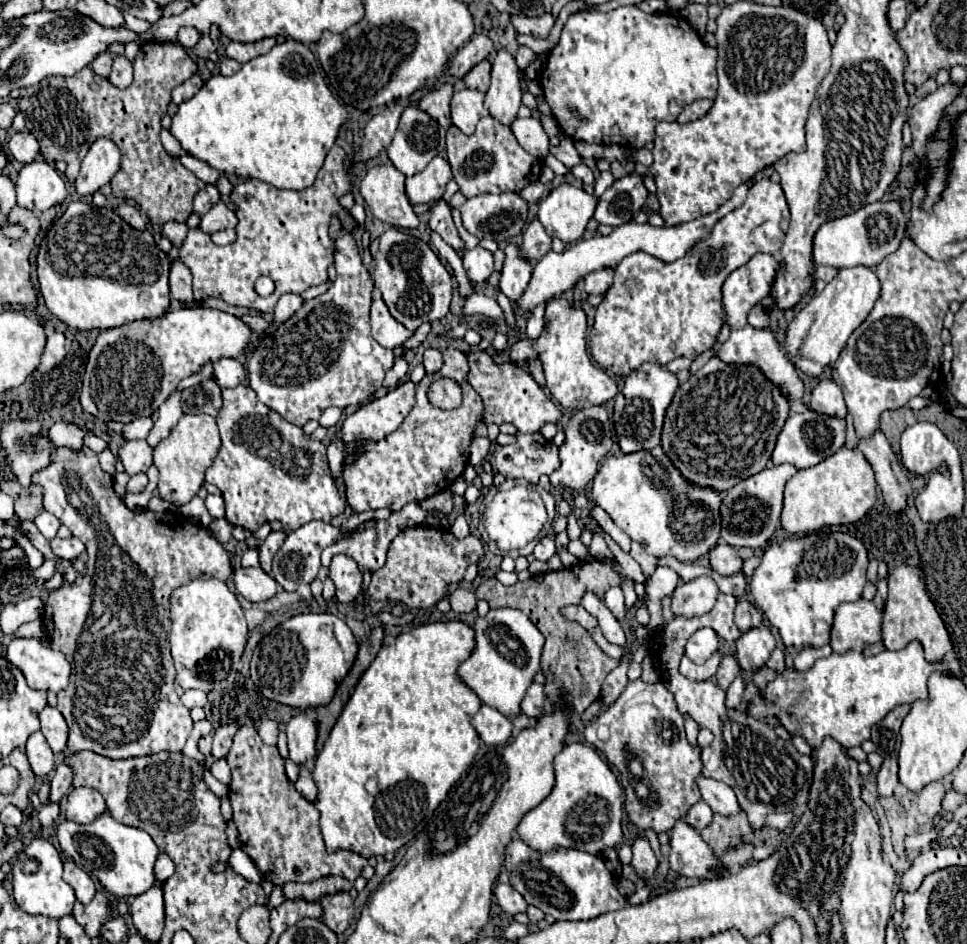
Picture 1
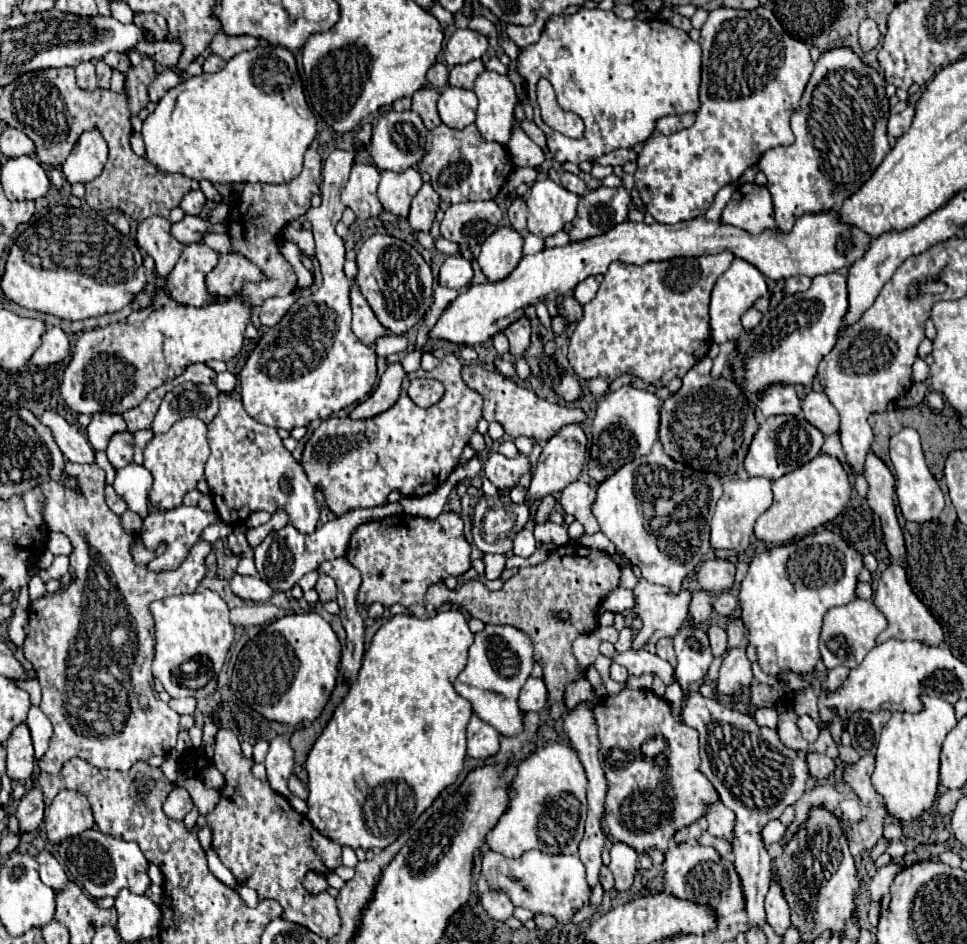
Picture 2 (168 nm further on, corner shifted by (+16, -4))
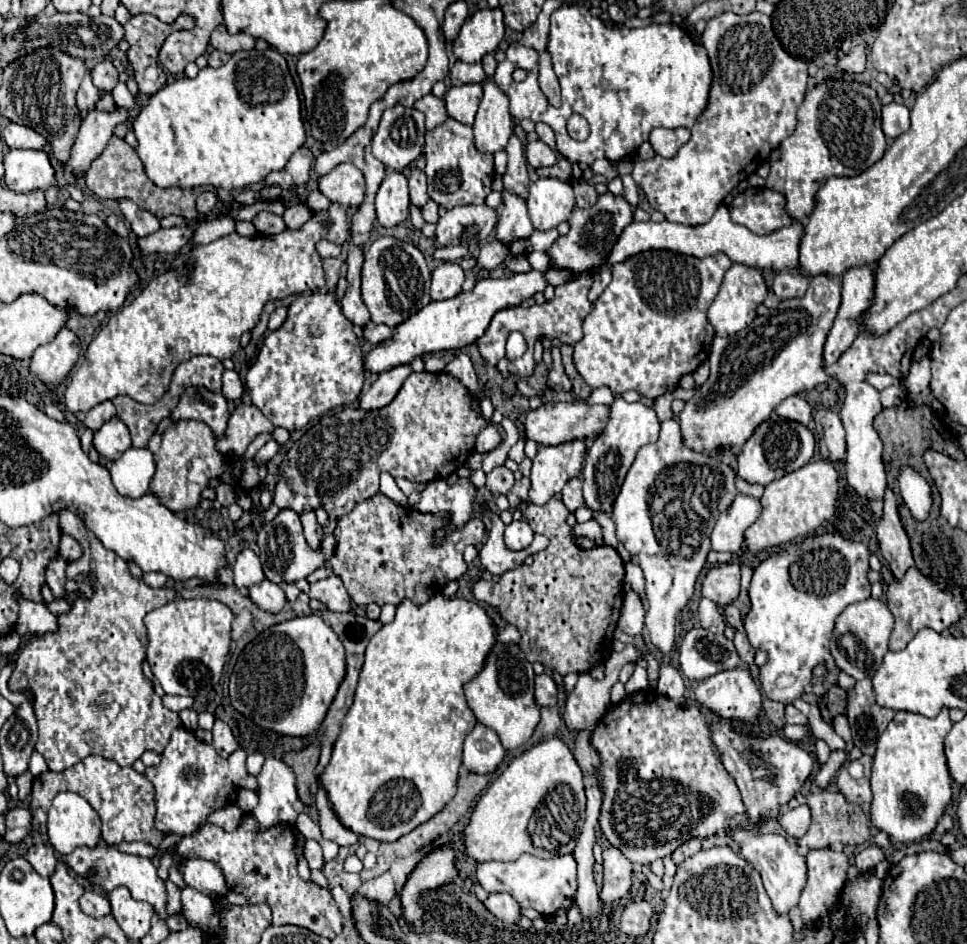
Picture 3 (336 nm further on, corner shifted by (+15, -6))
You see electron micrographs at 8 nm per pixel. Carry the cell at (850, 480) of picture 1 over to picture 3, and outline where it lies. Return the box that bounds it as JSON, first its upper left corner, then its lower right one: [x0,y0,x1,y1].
[745,461,839,553]

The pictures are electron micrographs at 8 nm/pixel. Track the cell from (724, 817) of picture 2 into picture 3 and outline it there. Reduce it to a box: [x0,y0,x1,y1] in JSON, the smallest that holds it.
[727,827,807,915]

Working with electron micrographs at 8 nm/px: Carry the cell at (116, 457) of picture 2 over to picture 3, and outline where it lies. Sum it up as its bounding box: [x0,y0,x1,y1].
[93,419,131,461]

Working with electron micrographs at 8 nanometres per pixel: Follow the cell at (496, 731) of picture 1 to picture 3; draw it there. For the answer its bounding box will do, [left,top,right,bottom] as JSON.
[463,723,505,773]

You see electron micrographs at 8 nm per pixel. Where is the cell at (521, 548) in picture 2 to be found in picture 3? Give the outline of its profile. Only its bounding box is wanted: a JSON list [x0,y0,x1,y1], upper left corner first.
[505,521,533,551]

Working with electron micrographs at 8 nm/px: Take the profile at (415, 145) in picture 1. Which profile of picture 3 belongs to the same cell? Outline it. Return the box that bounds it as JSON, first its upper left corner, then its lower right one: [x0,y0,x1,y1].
[373,105,425,171]

